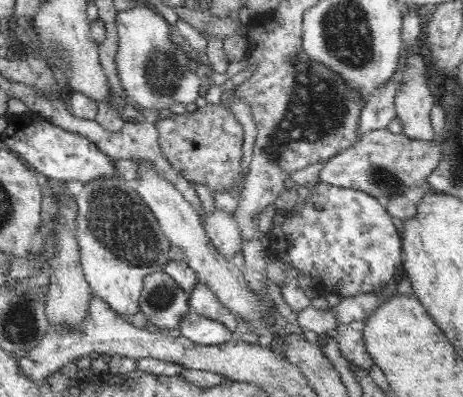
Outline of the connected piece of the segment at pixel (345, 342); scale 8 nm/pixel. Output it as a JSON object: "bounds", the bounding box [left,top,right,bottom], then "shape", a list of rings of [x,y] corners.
{"bounds":[334,321,375,372],"shape":[[[365,321],[341,325],[337,328],[334,337],[337,340],[337,347],[341,351],[341,355],[347,360],[350,367],[351,364],[355,364],[355,366],[359,366],[359,368],[368,372],[375,362],[365,350],[365,342],[363,342],[364,326],[366,326]]]}

